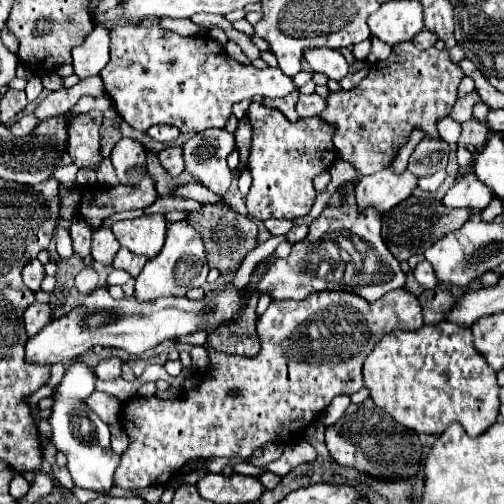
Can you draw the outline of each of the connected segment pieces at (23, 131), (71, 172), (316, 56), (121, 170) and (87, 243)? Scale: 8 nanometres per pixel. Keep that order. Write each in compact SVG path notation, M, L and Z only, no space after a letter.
M27 114L27 116L21 116L15 124L9 126L9 132L15 136L15 138L21 138L21 136L27 136L33 132L33 128L37 126L37 118L33 114Z
M75 164L59 166L59 168L53 172L53 176L55 176L59 182L63 182L63 184L67 184L67 182L75 182L75 174L77 174L77 166L75 166Z
M311 48L303 52L303 58L313 68L313 72L323 72L337 82L349 72L349 64L343 54L333 48Z
M121 138L111 152L113 166L117 170L117 178L121 184L137 184L147 174L147 148L131 138Z
M77 218L71 228L69 228L71 240L73 240L73 250L75 254L79 254L81 258L91 254L91 242L93 242L93 230L89 226L85 226L85 222L81 222L81 218Z

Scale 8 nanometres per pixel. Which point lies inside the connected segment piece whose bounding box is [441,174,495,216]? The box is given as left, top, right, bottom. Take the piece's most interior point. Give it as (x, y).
(469, 193)

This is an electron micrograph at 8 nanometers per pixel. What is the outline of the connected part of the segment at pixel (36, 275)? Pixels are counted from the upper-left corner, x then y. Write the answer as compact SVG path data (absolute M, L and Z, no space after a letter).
M31 260L31 262L23 268L23 272L21 272L21 278L23 278L25 286L27 286L29 290L33 290L33 292L39 290L43 276L45 276L45 272L43 272L43 264L41 264L39 260Z

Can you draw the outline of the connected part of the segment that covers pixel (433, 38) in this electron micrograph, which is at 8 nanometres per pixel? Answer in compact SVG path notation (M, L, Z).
M423 30L423 32L419 32L419 34L413 38L413 44L415 44L417 48L425 50L425 48L435 46L435 42L437 42L437 40L439 40L439 38L437 38L437 34L433 34L433 32L429 32L429 30Z

